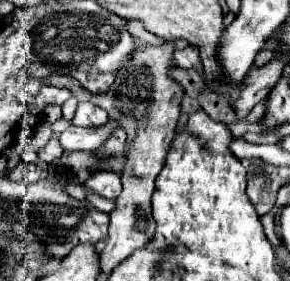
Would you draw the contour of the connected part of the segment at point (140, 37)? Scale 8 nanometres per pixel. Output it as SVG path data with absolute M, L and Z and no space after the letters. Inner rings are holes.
M129 21L128 30L141 49L148 45L158 46L162 44L162 38L147 31L139 21Z

